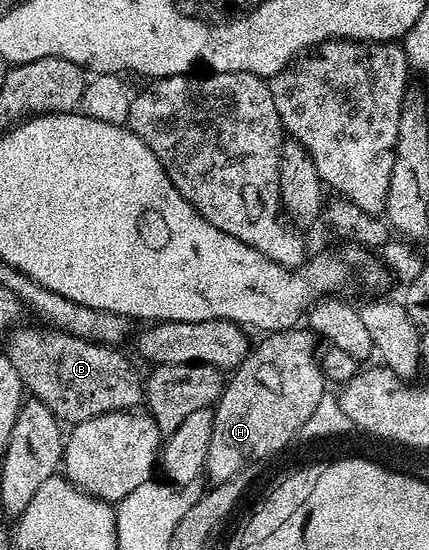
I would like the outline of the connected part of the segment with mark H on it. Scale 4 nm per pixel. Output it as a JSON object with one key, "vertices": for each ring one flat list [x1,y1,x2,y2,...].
{"vertices":[[296,327,293,329,283,329,280,333,269,333,262,338,264,341,259,346,252,348,248,352,247,358,244,359,239,366,226,378,223,393,219,396,217,404,214,406,215,419,213,421,213,439,209,439,209,455,207,456,207,463,205,466,205,477,208,477,211,483,225,482,227,479,237,474,239,469,244,465,252,463,263,463,266,457,271,457,274,453,279,453,297,434,302,430,303,424,310,419,319,404,325,401,323,396,323,385,325,386,325,378,323,376,323,367,320,358,317,356,317,349,315,353,315,341,317,337,310,328]]}

